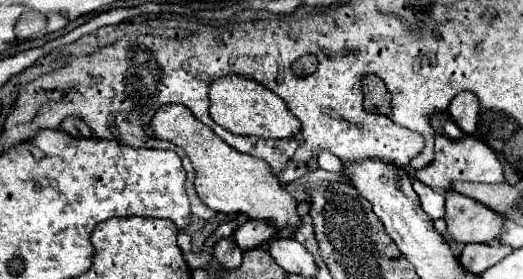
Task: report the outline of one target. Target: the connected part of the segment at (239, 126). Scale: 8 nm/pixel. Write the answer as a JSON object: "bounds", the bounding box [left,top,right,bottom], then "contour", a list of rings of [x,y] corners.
{"bounds":[209,75,301,139],"contour":[[[229,75],[213,81],[209,99],[211,99],[209,107],[211,119],[219,123],[223,129],[231,131],[233,135],[243,137],[255,135],[263,139],[293,139],[301,133],[301,121],[287,109],[285,101],[249,77]]]}

